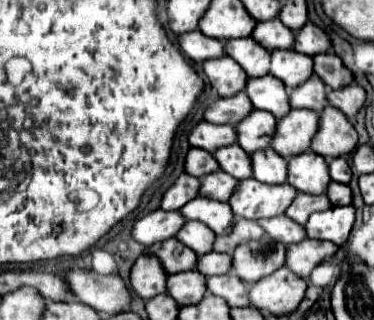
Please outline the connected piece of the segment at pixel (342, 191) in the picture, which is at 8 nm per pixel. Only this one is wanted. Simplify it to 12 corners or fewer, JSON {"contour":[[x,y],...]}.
{"contour":[[335,183],[327,189],[333,205],[351,205],[349,185]]}

